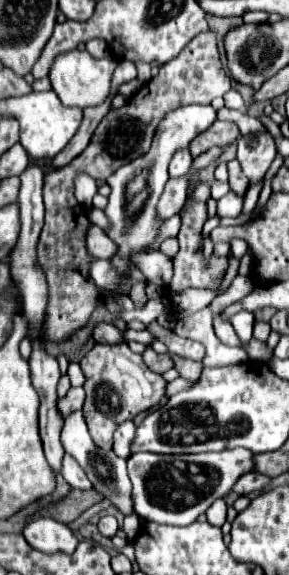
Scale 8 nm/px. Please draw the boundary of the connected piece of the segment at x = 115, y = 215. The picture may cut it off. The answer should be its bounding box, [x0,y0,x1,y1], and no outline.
[104,104,216,278]

